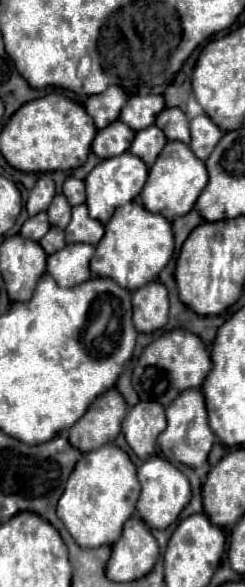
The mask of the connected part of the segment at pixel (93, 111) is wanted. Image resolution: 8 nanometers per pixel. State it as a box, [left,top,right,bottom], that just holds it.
[85,85,127,129]

